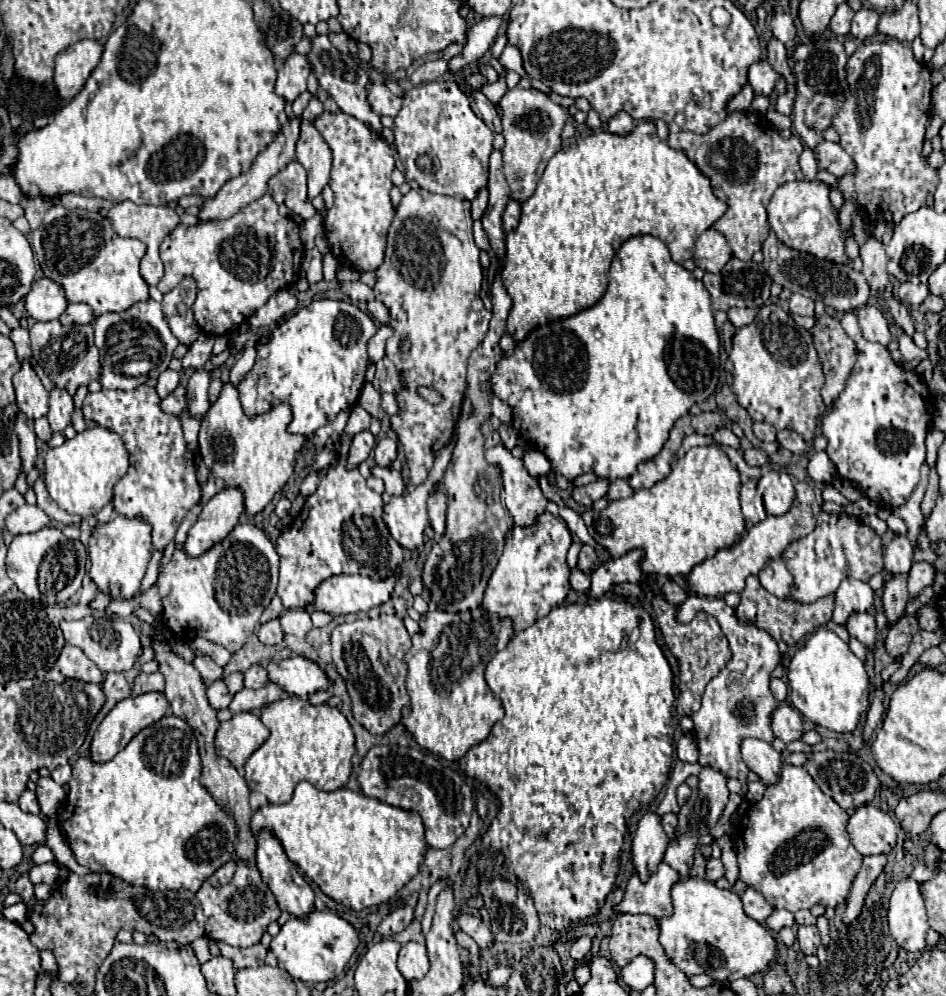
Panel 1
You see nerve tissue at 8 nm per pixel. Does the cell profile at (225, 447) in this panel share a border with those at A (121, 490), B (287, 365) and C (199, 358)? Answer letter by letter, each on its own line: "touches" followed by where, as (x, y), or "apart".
A: touches (200, 493)
B: touches (268, 410)
C: apart

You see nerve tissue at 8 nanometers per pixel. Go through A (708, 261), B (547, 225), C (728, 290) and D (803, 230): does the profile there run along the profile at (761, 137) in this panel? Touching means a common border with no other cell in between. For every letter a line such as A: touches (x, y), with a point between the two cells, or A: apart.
A: touches (725, 239)
B: touches (705, 176)
C: touches (741, 259)
D: touches (771, 197)

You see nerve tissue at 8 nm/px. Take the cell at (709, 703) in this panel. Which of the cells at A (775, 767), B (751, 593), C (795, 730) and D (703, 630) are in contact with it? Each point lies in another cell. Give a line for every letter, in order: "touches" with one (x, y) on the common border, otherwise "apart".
A: touches (740, 750)
B: touches (755, 626)
C: touches (770, 721)
D: touches (723, 634)

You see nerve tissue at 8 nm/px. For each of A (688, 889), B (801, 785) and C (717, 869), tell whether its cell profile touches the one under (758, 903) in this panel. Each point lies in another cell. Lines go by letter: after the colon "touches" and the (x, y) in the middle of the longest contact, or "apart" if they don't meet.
A: touches (748, 914)
B: touches (763, 896)
C: apart

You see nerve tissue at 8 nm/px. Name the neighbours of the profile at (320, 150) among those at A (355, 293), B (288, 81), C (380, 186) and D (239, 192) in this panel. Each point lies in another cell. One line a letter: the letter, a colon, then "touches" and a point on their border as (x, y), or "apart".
A: apart
B: apart
C: touches (327, 146)
D: touches (297, 139)

